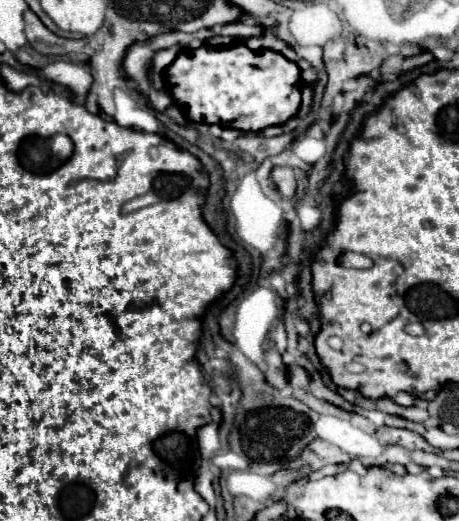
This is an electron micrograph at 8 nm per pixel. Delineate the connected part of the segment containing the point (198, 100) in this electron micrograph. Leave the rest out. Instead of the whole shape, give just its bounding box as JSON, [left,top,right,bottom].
[167,44,301,132]

